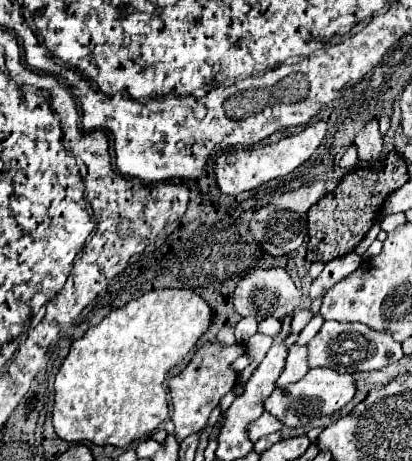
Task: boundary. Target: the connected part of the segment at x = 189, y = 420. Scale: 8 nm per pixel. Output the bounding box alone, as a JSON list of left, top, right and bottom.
[169,339,245,441]

